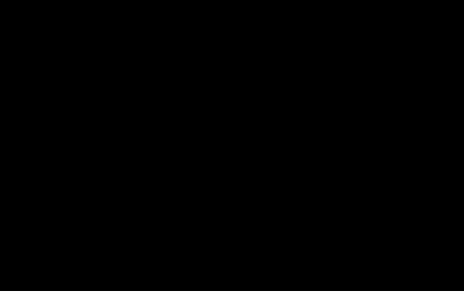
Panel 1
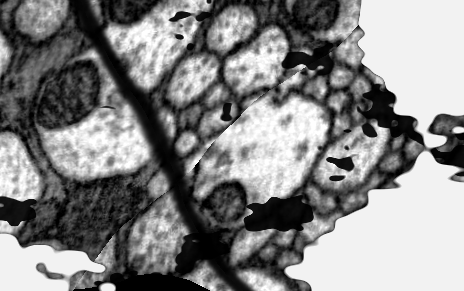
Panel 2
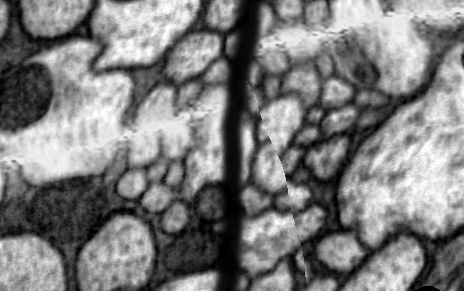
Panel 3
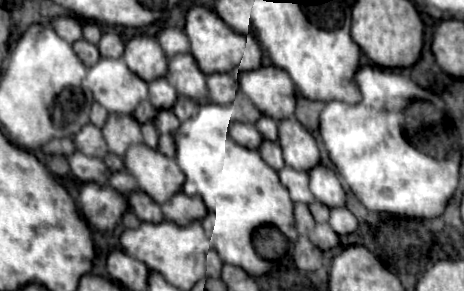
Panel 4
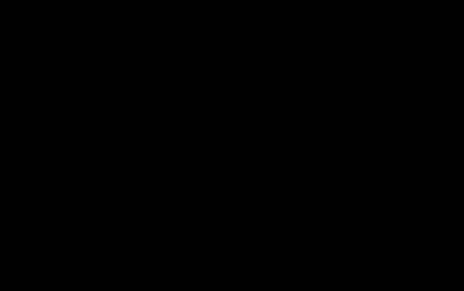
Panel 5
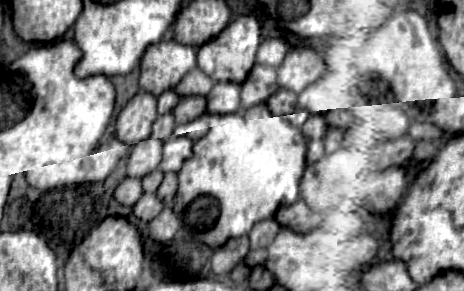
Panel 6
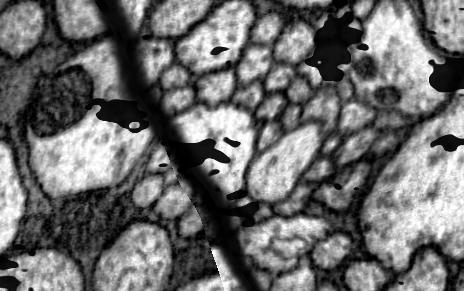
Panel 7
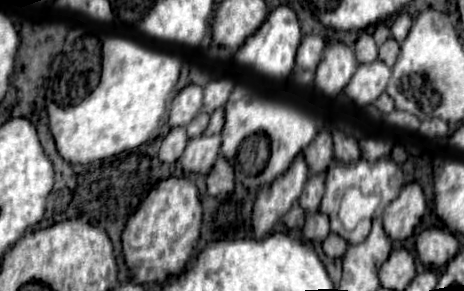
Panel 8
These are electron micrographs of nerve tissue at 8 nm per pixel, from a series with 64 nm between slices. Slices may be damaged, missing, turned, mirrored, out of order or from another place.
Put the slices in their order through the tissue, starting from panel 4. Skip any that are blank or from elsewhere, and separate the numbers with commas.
4, 6, 3, 7, 2, 8

